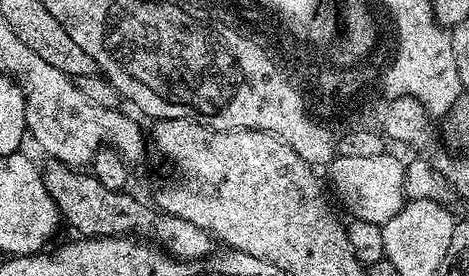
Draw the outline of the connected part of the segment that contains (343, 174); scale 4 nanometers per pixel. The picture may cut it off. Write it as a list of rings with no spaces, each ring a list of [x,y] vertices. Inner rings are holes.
[[[390,152],[366,158],[356,155],[336,155],[327,166],[327,171],[329,171],[328,183],[331,182],[340,204],[354,220],[373,222],[382,226],[404,206],[403,178],[406,165]]]

